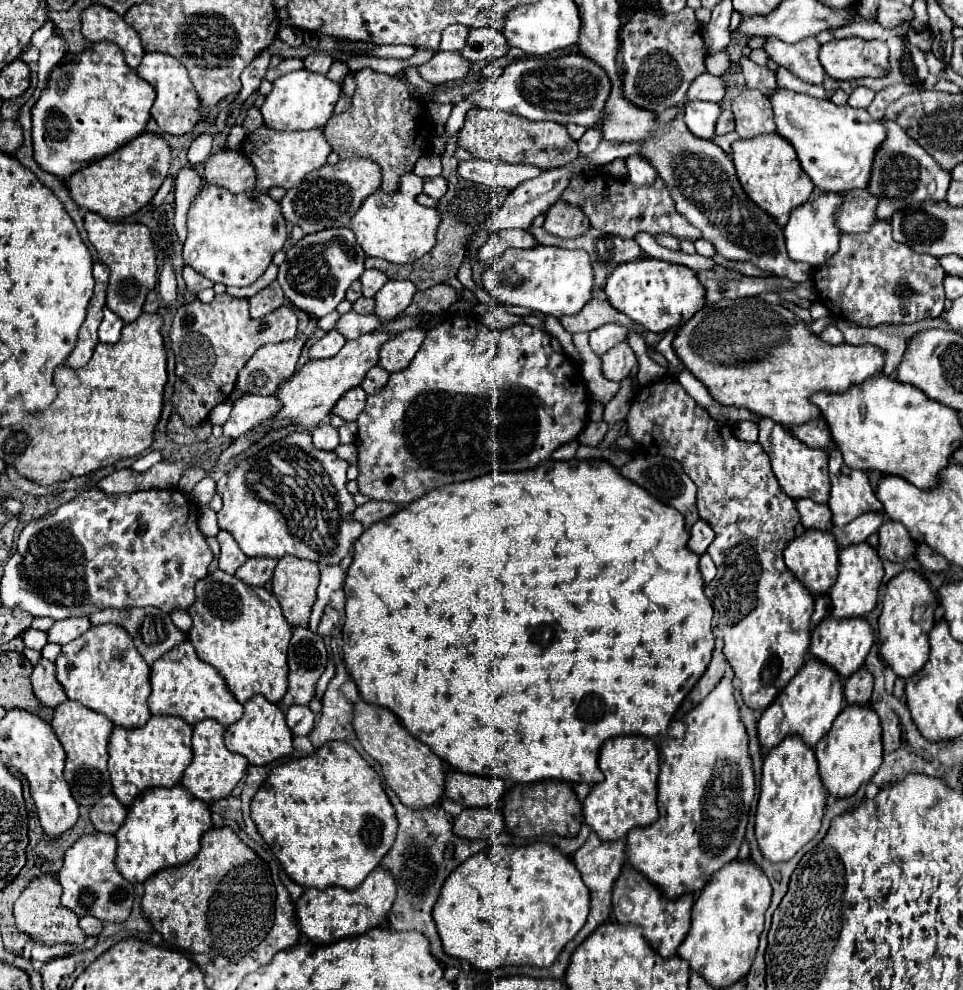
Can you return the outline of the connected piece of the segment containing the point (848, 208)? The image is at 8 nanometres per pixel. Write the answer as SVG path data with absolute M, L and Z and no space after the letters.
M851 190L845 194L847 202L843 204L843 210L839 210L839 228L847 234L869 232L871 226L879 220L877 218L879 200L867 190Z

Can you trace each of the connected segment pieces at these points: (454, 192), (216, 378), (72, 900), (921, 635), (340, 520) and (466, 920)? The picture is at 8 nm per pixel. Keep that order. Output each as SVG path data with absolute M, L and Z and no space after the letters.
M459 132L449 140L445 154L441 156L441 160L443 160L443 178L447 180L449 190L439 200L439 206L437 206L443 222L441 222L441 226L437 230L437 244L433 246L433 250L429 254L425 254L421 260L411 262L411 264L391 264L391 262L385 262L385 260L367 258L365 260L367 268L373 262L373 268L385 272L391 280L397 280L397 278L413 280L419 290L429 290L431 286L443 284L447 278L457 274L457 270L459 270L459 266L461 266L461 262L465 258L465 240L467 240L467 236L471 236L475 232L475 226L479 228L487 220L487 214L495 212L497 206L499 206L499 202L491 198L491 194L493 194L491 188L477 186L477 184L471 184L471 182L459 178L459 174L457 174L459 160L455 158L455 150L459 148L457 143L458 134Z
M227 292L217 294L211 304L199 300L183 304L171 326L171 348L177 360L173 406L183 416L185 424L191 428L201 426L217 404L227 402L229 394L235 390L239 370L263 344L285 342L295 338L295 334L297 316L293 308L285 304L259 322L251 322L249 302L245 298L235 298Z
M101 832L79 838L79 842L67 850L63 868L59 872L59 882L63 886L61 904L73 910L79 918L95 916L101 922L123 922L129 918L135 900L135 888L117 872L115 850L117 838Z
M903 570L893 580L889 580L883 596L883 612L877 622L877 642L879 658L903 680L919 672L929 658L927 634L933 626L933 612L937 608L937 598L929 588L929 582L921 572Z
M307 430L293 432L241 460L217 480L217 494L223 500L223 508L217 512L219 526L233 534L245 556L283 558L289 554L323 566L335 566L351 552L353 542L363 534L363 526L353 520L353 510L357 508L353 494L345 488L347 468L349 464L335 452L315 448Z
M547 842L529 846L491 846L465 860L443 884L439 902L433 906L433 920L445 954L471 962L477 970L501 966L549 968L563 946L581 930L589 914L589 890L583 886L579 870L571 858L563 856Z

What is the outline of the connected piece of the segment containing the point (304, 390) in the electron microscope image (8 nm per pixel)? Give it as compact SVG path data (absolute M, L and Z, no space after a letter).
M369 332L359 336L357 340L349 340L341 352L333 358L327 360L309 360L297 374L295 378L291 378L291 382L287 382L287 386L281 386L277 390L279 400L283 402L283 408L279 410L279 414L267 422L263 422L261 426L257 426L255 430L263 428L265 424L273 422L273 420L281 420L281 418L295 418L297 426L303 428L313 428L317 426L321 420L325 420L325 416L331 414L331 406L335 406L335 402L351 388L359 386L363 382L363 378L367 376L367 372L379 362L379 350L381 346L389 340L397 336L397 332L389 334L389 332Z

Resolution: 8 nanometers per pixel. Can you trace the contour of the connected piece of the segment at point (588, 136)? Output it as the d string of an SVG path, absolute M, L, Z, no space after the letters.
M589 128L589 130L581 136L581 140L577 142L577 144L579 144L579 152L581 152L583 156L589 156L589 154L597 148L597 144L601 142L601 138L603 138L601 130L597 130L597 128Z

